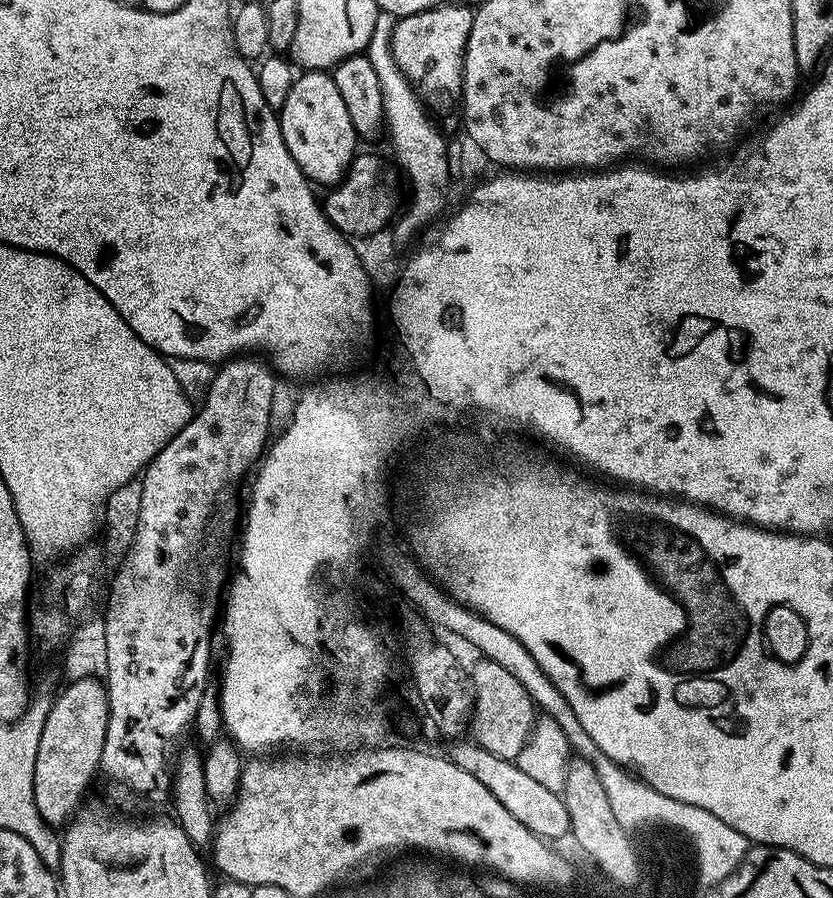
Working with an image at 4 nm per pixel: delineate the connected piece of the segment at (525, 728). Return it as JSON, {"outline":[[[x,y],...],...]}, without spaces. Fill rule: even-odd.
{"outline":[[[483,658],[470,672],[472,690],[472,715],[470,717],[470,736],[482,750],[490,750],[490,754],[498,754],[498,758],[515,761],[521,750],[531,738],[538,709],[536,703],[526,694],[526,686],[508,673],[498,662],[490,662]],[[472,732],[472,733],[471,733]]]}

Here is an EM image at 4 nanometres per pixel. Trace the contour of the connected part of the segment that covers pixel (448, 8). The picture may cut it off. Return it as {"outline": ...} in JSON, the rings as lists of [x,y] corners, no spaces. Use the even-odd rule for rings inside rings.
{"outline":[[[441,2],[437,8],[397,19],[392,54],[402,74],[415,88],[429,113],[452,112],[461,107],[464,91],[464,51],[470,38],[473,9]]]}

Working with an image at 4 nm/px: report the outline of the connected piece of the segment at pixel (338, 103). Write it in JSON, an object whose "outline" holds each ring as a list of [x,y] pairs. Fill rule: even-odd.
{"outline":[[[304,70],[299,73],[290,90],[286,94],[286,102],[278,109],[282,138],[286,142],[286,150],[298,162],[302,174],[308,177],[313,185],[328,184],[335,186],[344,179],[348,167],[352,165],[353,156],[357,155],[358,137],[354,130],[354,122],[350,122],[350,113],[346,110],[346,102],[342,102],[342,94],[338,94],[338,86],[334,86],[334,78],[324,70]]]}

